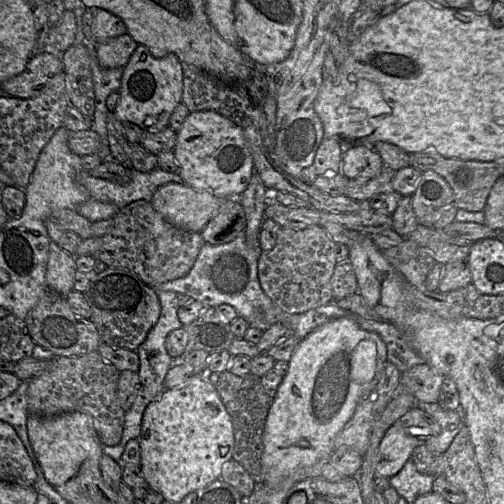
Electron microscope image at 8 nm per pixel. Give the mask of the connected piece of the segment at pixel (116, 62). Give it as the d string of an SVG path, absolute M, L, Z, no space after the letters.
M128 34L96 43L96 54L103 68L125 67L138 43Z

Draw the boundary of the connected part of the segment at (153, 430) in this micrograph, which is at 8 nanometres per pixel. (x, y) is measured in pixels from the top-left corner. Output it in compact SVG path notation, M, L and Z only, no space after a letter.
M205 374L190 376L181 386L165 389L152 401L144 412L138 439L140 467L149 489L174 503L220 479L222 467L234 451L232 419Z

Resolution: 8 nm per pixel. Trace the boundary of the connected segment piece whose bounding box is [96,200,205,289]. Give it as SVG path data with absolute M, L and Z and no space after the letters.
M134 201L121 208L113 218L114 227L102 236L102 247L96 259L107 267L127 269L156 289L162 283L186 276L205 244L201 233L173 226L154 209L150 201Z

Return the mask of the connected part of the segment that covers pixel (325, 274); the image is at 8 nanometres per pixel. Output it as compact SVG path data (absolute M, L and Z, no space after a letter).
M322 226L294 230L281 227L275 247L262 252L258 260L258 278L264 293L282 311L300 314L334 300L331 278L337 264L336 243Z

